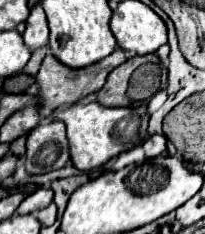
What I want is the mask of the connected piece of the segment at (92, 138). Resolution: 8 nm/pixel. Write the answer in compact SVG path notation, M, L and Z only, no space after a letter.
M90 102L86 106L76 104L66 110L54 110L46 116L42 116L40 122L48 124L60 120L66 126L66 138L68 138L68 152L74 168L80 172L92 170L108 162L110 158L118 156L120 152L126 152L138 144L142 144L148 138L146 126L148 126L148 112L146 106L134 106L134 108L104 108L98 102Z

